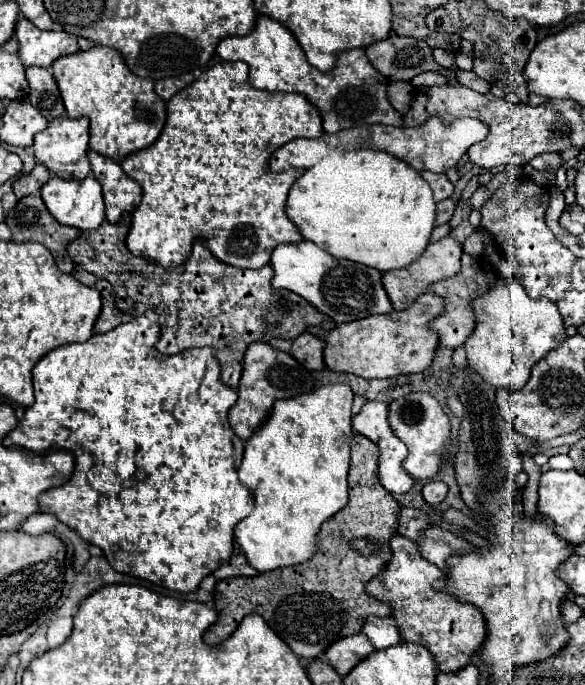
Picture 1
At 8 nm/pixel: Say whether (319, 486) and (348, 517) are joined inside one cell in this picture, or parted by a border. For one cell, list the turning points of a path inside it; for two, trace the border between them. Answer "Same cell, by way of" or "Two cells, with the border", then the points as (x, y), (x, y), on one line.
Two cells, with the border (311, 557), (317, 549), (316, 541), (322, 523), (330, 519), (338, 511), (341, 511), (348, 504), (351, 442)

